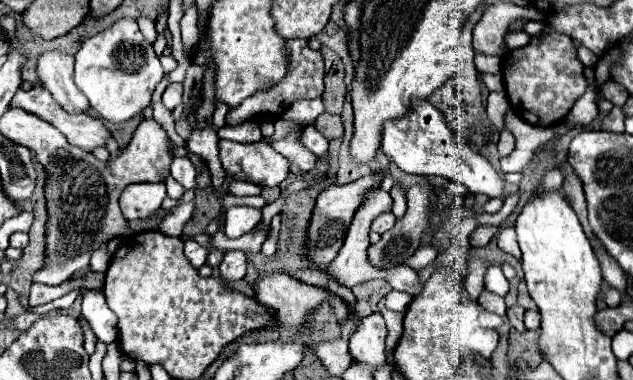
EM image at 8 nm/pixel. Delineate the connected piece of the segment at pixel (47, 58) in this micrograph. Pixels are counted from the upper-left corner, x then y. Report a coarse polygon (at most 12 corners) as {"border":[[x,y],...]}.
{"border":[[44,52],[36,76],[70,114],[90,104],[72,84],[74,56]]}

